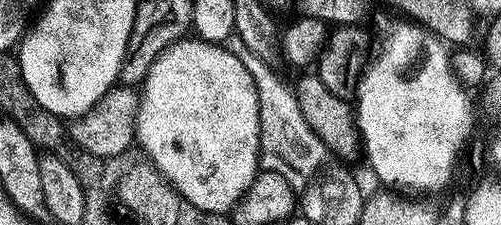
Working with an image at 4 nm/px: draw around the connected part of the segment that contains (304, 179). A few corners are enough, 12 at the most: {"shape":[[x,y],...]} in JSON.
{"shape":[[252,49],[233,53],[260,101],[260,163],[305,189],[328,158],[294,88]]}

